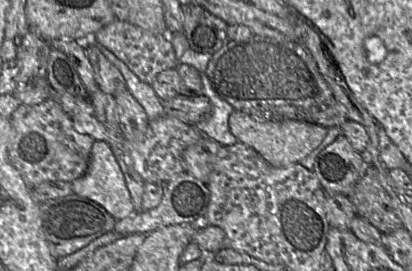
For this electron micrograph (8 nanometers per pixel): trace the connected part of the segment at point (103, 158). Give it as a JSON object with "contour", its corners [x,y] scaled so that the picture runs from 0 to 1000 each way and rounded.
{"contour":[[[231,517],[221,546],[218,590],[209,638],[172,675],[180,716],[214,731],[245,756],[284,815],[316,801],[328,786],[318,720],[289,598],[269,542],[250,520]]]}

